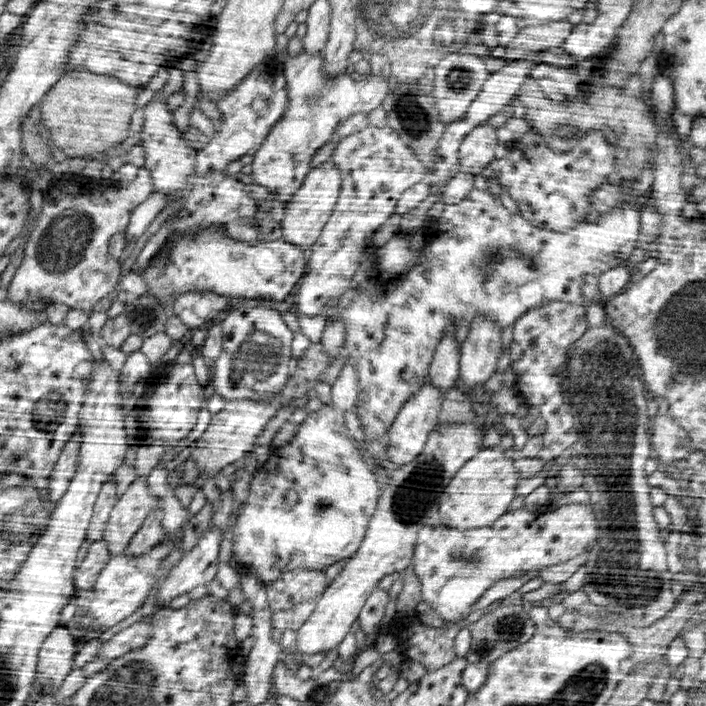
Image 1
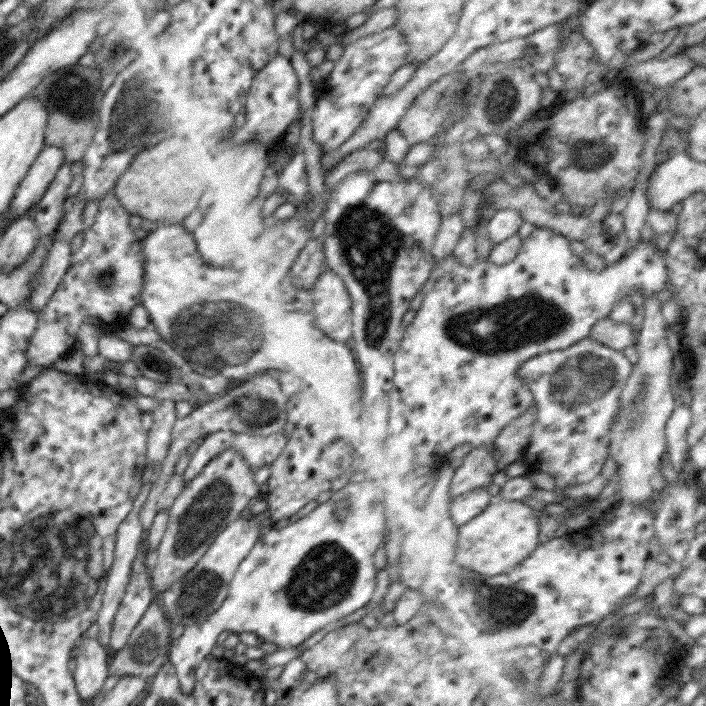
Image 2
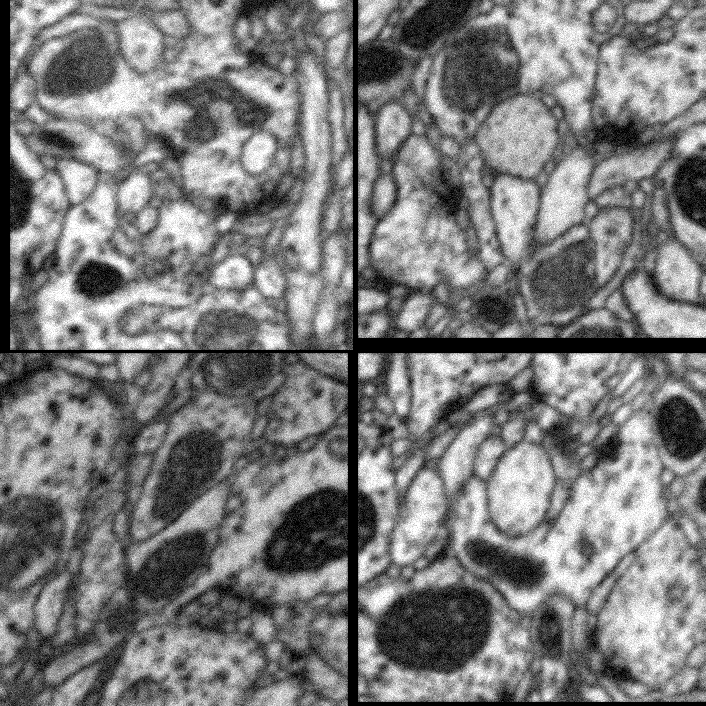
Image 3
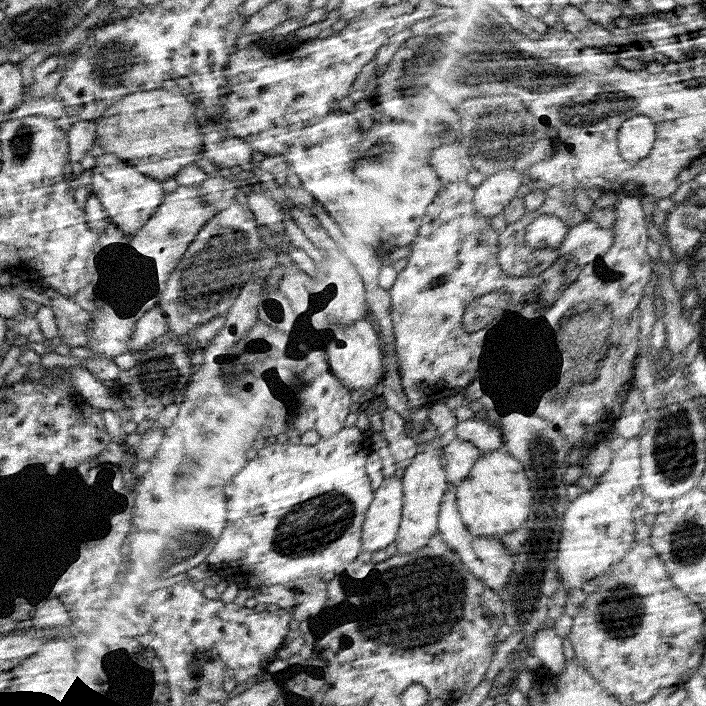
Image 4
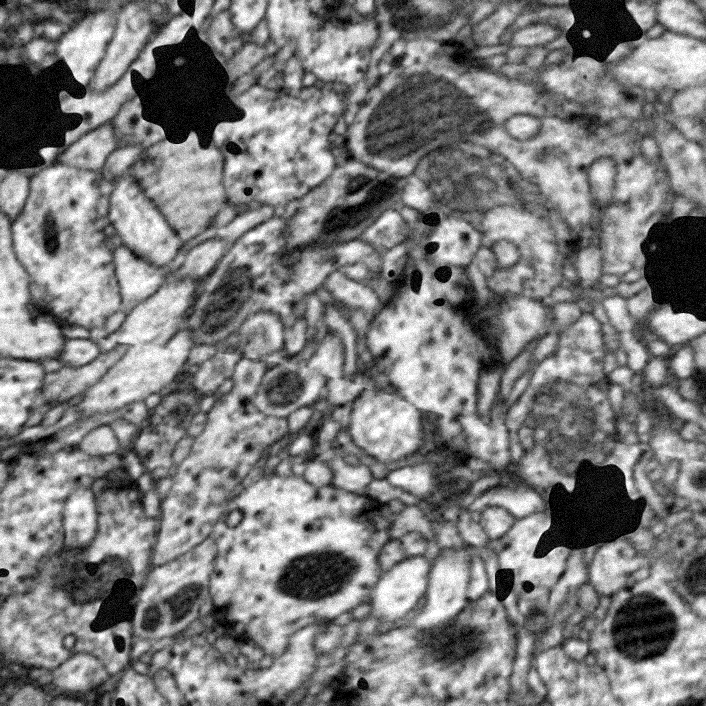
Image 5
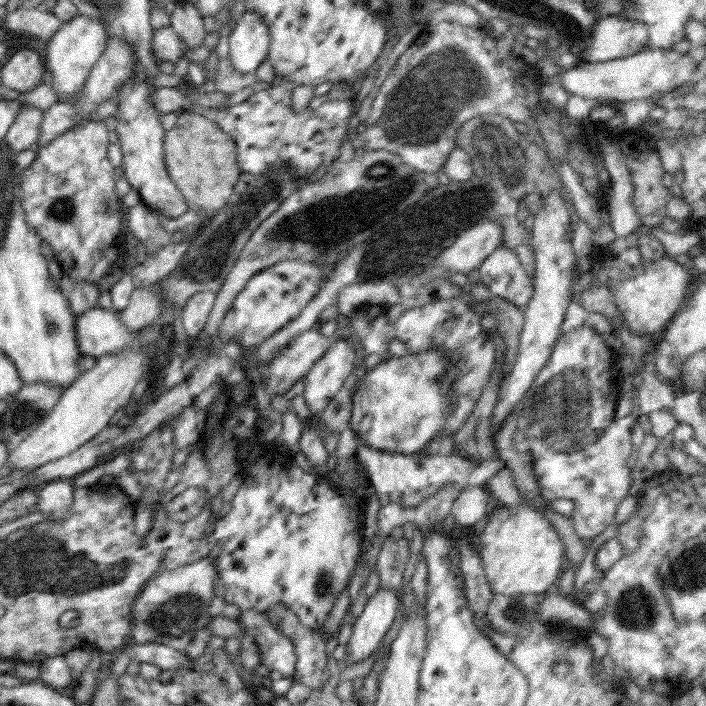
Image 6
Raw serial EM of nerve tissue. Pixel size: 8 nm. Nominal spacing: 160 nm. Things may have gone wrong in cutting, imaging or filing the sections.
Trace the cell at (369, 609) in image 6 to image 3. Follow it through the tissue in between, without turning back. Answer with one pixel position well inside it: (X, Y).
(422, 511)

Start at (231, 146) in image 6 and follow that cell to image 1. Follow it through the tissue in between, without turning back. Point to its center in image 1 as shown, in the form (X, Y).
(88, 112)

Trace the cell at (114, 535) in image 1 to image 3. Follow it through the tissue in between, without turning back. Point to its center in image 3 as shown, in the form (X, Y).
(208, 435)

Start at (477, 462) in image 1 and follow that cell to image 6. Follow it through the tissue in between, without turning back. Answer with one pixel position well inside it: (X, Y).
(521, 555)

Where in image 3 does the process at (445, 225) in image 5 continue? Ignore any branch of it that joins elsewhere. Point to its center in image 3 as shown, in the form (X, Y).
(133, 195)

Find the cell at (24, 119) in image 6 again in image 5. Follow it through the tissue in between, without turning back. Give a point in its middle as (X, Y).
(12, 193)

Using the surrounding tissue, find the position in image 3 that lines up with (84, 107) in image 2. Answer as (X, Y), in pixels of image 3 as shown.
(414, 77)

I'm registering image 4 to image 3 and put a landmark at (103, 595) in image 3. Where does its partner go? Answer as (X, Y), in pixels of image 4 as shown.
(97, 568)

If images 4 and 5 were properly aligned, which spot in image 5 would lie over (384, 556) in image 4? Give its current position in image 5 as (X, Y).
(412, 609)

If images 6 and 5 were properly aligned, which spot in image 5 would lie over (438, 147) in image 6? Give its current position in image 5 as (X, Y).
(399, 170)

